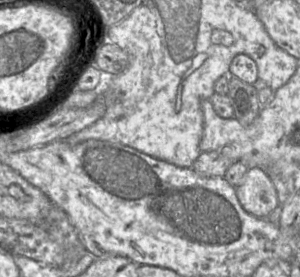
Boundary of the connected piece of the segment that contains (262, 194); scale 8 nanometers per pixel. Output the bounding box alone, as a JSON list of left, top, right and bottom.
[236,167,278,218]

